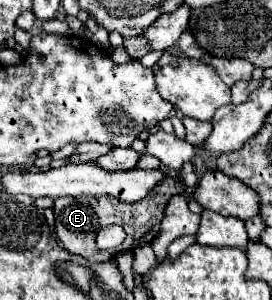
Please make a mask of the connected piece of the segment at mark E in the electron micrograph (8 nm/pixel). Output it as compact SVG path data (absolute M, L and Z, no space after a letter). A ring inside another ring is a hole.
M167 176L161 184L157 184L151 192L147 192L147 196L139 202L123 202L115 196L67 196L67 198L57 198L53 212L55 212L55 230L57 230L57 238L61 242L63 248L67 248L67 252L71 254L79 254L87 260L109 260L119 252L127 252L127 250L135 250L139 246L145 246L149 242L153 242L161 230L161 220L165 216L165 206L169 202L171 196L175 194L183 194L185 186L179 178ZM109 224L119 224L125 232L127 238L121 246L113 248L113 250L99 250L95 244L95 236L99 228L105 228Z

